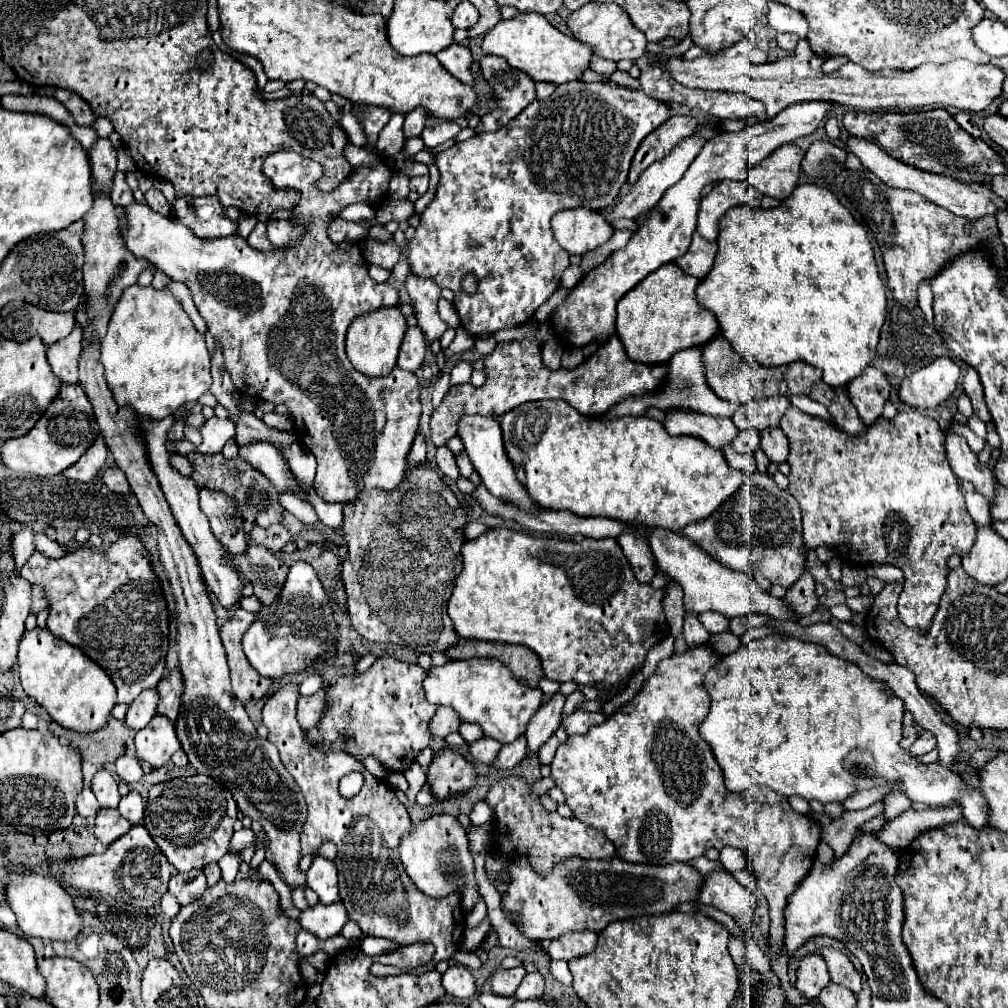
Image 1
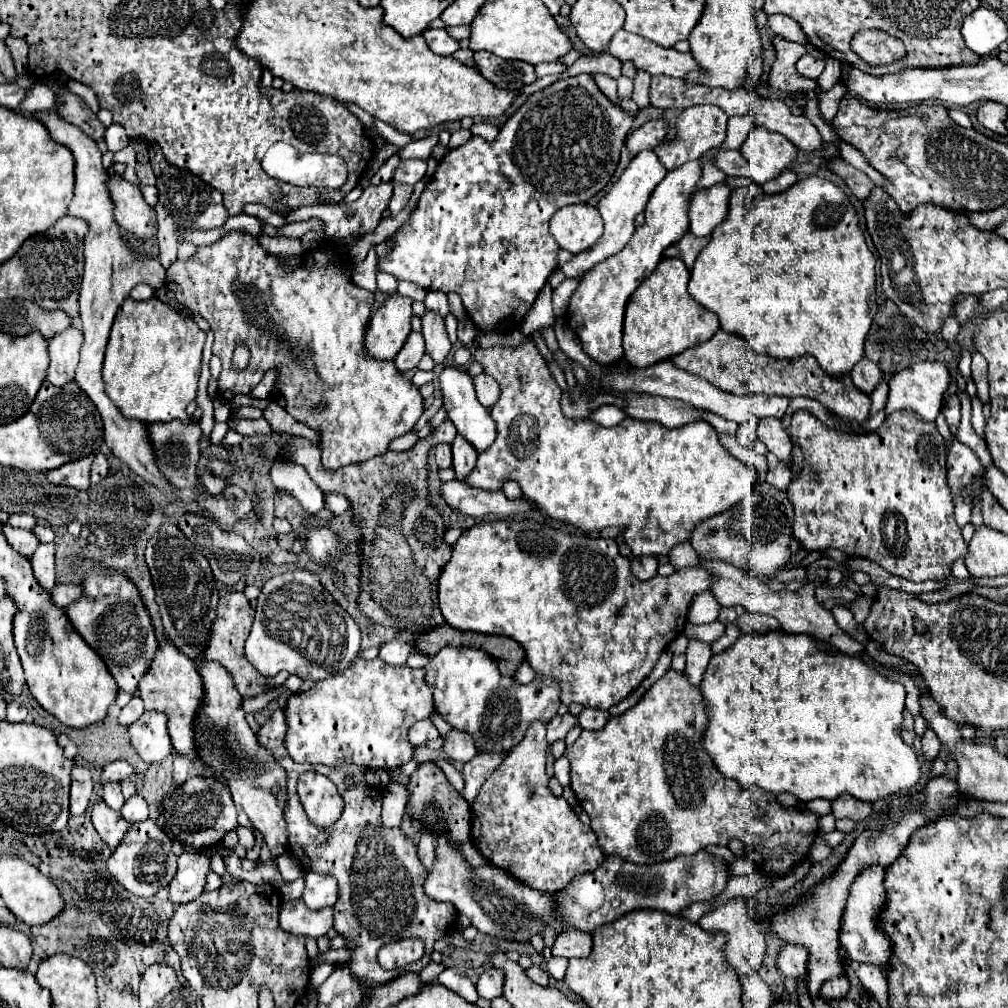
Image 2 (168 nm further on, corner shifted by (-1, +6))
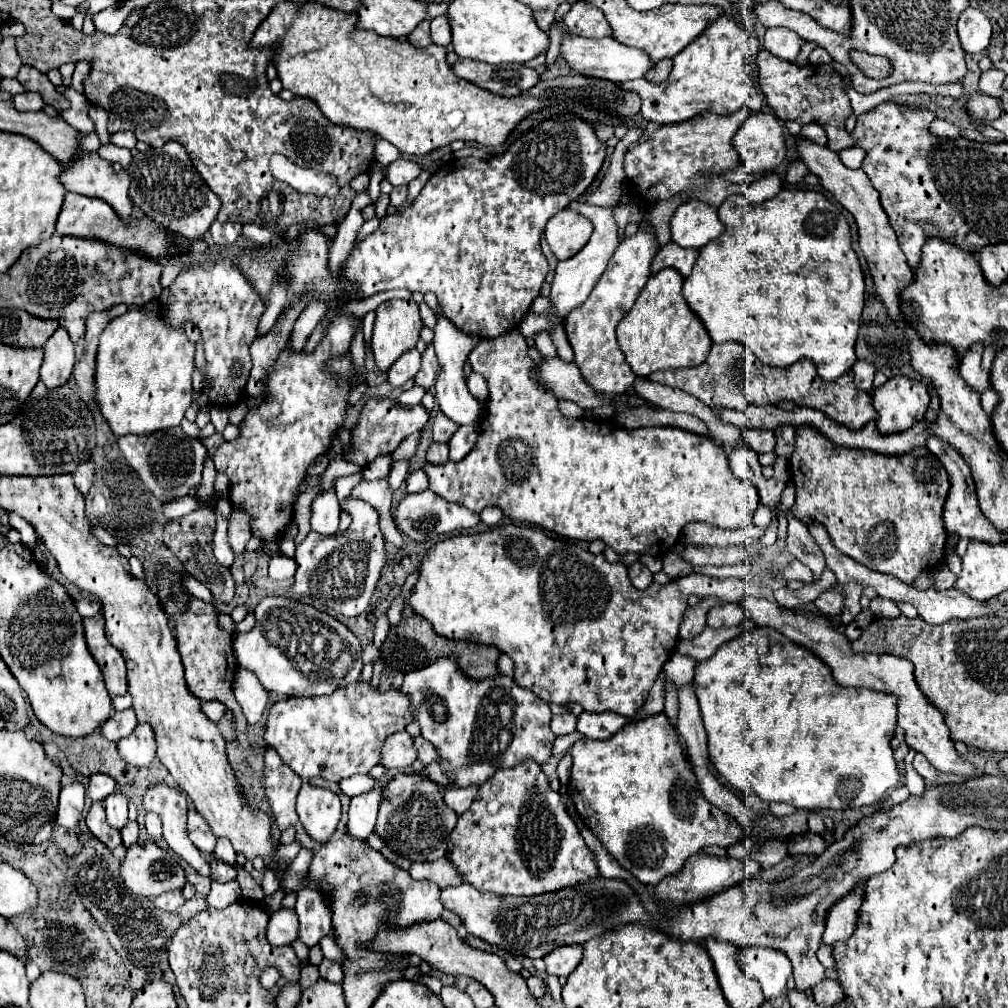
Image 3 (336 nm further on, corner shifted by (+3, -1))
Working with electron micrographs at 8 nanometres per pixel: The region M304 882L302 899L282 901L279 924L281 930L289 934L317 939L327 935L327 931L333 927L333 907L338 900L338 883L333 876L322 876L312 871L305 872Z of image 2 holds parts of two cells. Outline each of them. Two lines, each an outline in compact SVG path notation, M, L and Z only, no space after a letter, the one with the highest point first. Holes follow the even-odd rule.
M306 871L304 882L302 900L309 910L319 911L323 908L335 907L338 900L338 883L335 877Z
M302 899L283 900L278 918L284 932L317 939L333 927L333 907L314 911L309 910Z

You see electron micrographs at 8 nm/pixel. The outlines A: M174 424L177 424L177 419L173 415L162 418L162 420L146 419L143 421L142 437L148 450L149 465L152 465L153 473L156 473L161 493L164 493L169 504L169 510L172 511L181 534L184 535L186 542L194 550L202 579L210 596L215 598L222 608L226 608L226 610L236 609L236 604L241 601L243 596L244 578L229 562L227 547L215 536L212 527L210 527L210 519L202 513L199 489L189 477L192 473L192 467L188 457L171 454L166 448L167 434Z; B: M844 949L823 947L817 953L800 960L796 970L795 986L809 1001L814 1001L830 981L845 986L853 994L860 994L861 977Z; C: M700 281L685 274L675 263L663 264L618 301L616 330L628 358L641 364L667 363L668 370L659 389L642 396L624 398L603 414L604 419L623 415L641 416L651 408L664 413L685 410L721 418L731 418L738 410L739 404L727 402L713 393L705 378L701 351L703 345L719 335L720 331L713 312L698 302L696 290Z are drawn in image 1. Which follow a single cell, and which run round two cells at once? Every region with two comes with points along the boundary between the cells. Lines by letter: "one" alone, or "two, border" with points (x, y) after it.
A: two, border (170, 453), (168, 462), (177, 471), (188, 477)
B: two, border (816, 953), (823, 957), (831, 980)
C: two, border (702, 346), (685, 347), (676, 351), (667, 360), (667, 363)

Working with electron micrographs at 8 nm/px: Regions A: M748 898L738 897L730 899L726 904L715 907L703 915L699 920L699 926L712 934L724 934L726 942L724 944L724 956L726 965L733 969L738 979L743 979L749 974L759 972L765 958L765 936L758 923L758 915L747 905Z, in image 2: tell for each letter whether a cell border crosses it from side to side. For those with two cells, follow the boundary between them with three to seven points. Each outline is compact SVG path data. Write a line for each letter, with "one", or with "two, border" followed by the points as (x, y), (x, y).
A: one

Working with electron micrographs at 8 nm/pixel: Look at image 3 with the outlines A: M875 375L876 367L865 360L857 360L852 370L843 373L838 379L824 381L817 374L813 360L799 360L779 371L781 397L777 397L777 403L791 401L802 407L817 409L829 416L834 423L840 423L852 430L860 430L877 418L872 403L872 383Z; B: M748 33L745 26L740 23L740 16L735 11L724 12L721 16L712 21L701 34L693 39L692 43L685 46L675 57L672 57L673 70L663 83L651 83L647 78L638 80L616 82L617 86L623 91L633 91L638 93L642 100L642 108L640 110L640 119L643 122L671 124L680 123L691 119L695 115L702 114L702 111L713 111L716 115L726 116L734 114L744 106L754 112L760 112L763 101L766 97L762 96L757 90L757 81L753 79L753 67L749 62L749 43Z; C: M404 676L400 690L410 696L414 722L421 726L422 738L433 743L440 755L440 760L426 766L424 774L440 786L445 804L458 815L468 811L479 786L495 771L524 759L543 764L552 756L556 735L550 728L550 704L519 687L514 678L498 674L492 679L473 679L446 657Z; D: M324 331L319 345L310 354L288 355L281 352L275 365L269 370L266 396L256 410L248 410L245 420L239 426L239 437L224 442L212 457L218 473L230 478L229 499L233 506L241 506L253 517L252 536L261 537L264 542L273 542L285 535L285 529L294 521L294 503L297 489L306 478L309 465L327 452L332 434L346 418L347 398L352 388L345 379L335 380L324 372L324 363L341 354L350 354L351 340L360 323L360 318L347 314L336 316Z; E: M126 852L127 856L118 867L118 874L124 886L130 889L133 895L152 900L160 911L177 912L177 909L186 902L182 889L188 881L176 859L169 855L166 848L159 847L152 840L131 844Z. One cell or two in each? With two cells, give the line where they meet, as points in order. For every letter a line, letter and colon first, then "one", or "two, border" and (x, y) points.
A: two, border (852, 370), (855, 385), (858, 388), (871, 392)
B: one
C: two, border (479, 785), (471, 784), (459, 787), (456, 785), (445, 785), (441, 788)
D: one
E: two, border (181, 890), (176, 888), (163, 891), (153, 901)

